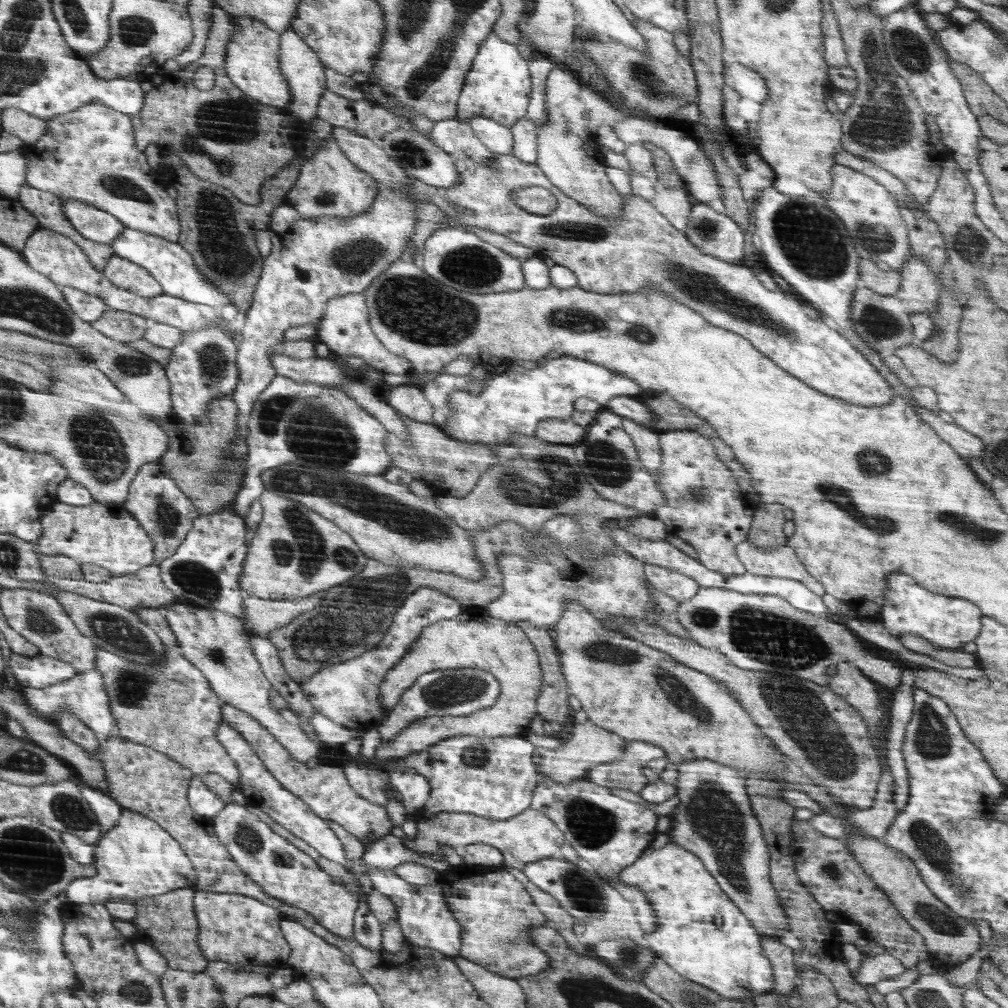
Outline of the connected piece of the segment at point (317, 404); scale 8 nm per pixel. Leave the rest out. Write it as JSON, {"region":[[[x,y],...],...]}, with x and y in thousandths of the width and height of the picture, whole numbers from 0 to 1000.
{"region":[[[275,372],[264,388],[260,389],[246,419],[247,450],[244,459],[246,469],[235,494],[235,509],[240,511],[240,514],[246,512],[250,498],[264,486],[259,475],[259,470],[264,466],[275,465],[285,459],[294,459],[319,467],[379,471],[390,462],[390,452],[387,452],[383,442],[386,435],[385,425],[363,405],[359,405],[350,393],[343,392],[343,388],[339,388],[338,385],[323,384],[311,379],[294,379],[292,376]]]}

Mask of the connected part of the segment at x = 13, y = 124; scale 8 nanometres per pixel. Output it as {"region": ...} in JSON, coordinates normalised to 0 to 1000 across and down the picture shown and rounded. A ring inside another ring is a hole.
{"region":[[[7,106],[4,113],[6,131],[18,135],[26,141],[26,146],[36,143],[50,127],[50,122],[18,106]]]}

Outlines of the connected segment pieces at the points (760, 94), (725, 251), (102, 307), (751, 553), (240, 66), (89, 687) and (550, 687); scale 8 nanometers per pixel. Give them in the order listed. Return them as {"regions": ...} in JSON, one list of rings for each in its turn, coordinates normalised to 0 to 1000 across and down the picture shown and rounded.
{"regions":[[[[732,62],[720,65],[718,63],[717,73],[720,76],[720,81],[731,89],[735,97],[743,97],[756,102],[763,96],[763,87],[760,85],[760,81],[744,66]]],[[[694,201],[686,206],[679,230],[698,252],[729,261],[738,256],[738,231],[729,218]]],[[[61,283],[61,287],[63,288],[65,298],[70,302],[73,310],[79,315],[85,316],[85,319],[95,319],[109,308],[108,302],[98,294],[72,284]]],[[[738,537],[730,546],[739,565],[754,572],[779,573],[792,576],[808,589],[817,591],[818,582],[799,564],[782,540],[757,547],[744,537]]],[[[234,17],[231,23],[233,24],[232,42],[228,45],[225,65],[227,76],[248,97],[256,98],[259,102],[268,105],[282,107],[288,101],[288,90],[282,74],[278,72],[276,63],[278,33],[250,17]]],[[[96,664],[79,668],[69,676],[62,676],[46,683],[26,682],[21,685],[27,692],[27,697],[38,708],[54,714],[56,717],[61,714],[61,708],[67,705],[75,707],[96,728],[109,728],[109,726],[115,728],[115,724],[117,725],[118,720],[116,720],[116,712],[112,708],[112,699],[108,685],[105,685],[103,670]]],[[[520,616],[510,619],[517,622],[524,630],[536,652],[537,666],[540,669],[540,680],[533,692],[533,707],[542,715],[560,716],[563,712],[565,692],[563,675],[557,667],[557,657],[546,629],[541,622],[533,622]]]]}

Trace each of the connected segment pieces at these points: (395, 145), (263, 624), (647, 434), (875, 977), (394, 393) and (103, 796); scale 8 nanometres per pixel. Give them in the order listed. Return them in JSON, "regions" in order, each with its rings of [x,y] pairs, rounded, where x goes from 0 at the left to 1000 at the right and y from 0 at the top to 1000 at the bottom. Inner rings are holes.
{"regions":[[[[393,128],[391,131],[383,132],[376,143],[379,149],[409,178],[437,187],[454,185],[455,175],[450,165],[452,157],[433,145],[425,135],[416,131]]],[[[311,589],[302,593],[270,595],[247,590],[243,595],[243,617],[257,632],[266,633],[271,625],[279,624],[301,607],[313,603],[319,593],[319,589]]],[[[621,415],[618,420],[619,427],[631,440],[637,463],[641,464],[651,476],[653,467],[657,463],[655,430],[638,424],[627,416]]],[[[884,946],[857,948],[855,956],[844,967],[854,979],[893,968],[900,960]]],[[[391,384],[383,393],[383,400],[408,417],[431,422],[431,405],[416,384]]],[[[76,768],[73,774],[80,778],[82,787],[98,810],[99,815],[104,820],[105,825],[110,824],[119,815],[125,803],[124,800],[119,798],[111,789],[87,780],[77,772]]]]}

